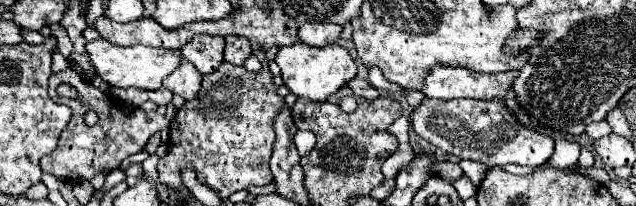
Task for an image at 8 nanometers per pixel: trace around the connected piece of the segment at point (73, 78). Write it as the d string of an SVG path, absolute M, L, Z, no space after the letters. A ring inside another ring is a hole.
M66 69L66 71L60 71L60 73L54 73L50 75L50 87L48 87L48 93L54 101L60 99L60 95L56 93L56 87L60 83L68 83L72 87L78 89L80 93L80 99L82 103L74 101L74 99L66 99L66 105L72 107L74 115L68 123L68 127L62 131L60 139L58 139L58 145L54 151L50 151L48 155L44 155L44 159L40 159L40 167L42 171L48 171L56 177L62 177L62 179L70 179L70 181L78 181L78 179L92 179L96 173L100 171L112 171L120 165L122 159L126 159L128 155L132 153L138 153L144 149L146 141L162 131L164 127L170 127L170 121L164 117L164 115L158 115L156 111L144 111L144 109L134 109L132 113L126 113L120 103L116 99L112 99L108 93L96 89L94 85L86 83L74 69ZM88 109L94 109L100 117L100 123L94 125L94 127L86 127L84 125L84 119L82 115L88 111Z

